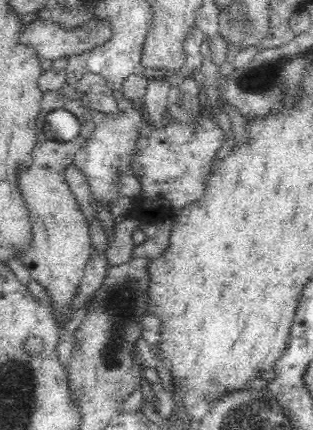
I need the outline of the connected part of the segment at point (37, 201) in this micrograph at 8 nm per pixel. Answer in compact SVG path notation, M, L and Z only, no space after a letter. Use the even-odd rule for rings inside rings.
M60 91L43 94L41 110L37 119L38 144L36 144L33 152L33 161L28 168L20 169L18 172L18 184L30 216L32 223L31 231L33 234L31 245L21 254L20 261L26 268L29 268L31 279L45 288L45 291L51 298L50 305L52 305L52 313L56 315L56 319L62 319L62 324L60 324L62 327L66 323L66 320L68 320L68 318L65 318L65 312L69 309L69 304L73 301L77 293L80 281L85 273L86 263L94 252L90 245L88 221L83 216L76 197L68 186L67 171L65 170L66 166L73 164L76 152L92 137L96 121L93 119L91 113L90 109L82 106L76 98L74 100L65 98L60 94ZM54 110L68 110L68 112L72 112L80 121L80 133L71 142L59 142L46 137L46 133L44 133L46 116L50 112L54 112Z

